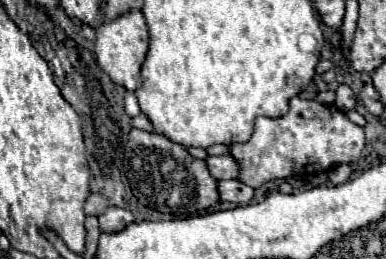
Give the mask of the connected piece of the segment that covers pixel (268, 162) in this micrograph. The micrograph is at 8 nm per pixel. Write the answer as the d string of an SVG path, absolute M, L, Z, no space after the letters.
M291 98L289 112L281 118L263 118L255 120L255 130L249 142L231 144L231 156L241 164L243 174L241 182L259 188L271 180L289 178L295 174L317 174L325 172L335 164L355 162L365 146L363 128L353 124L339 108L325 106L315 100Z

